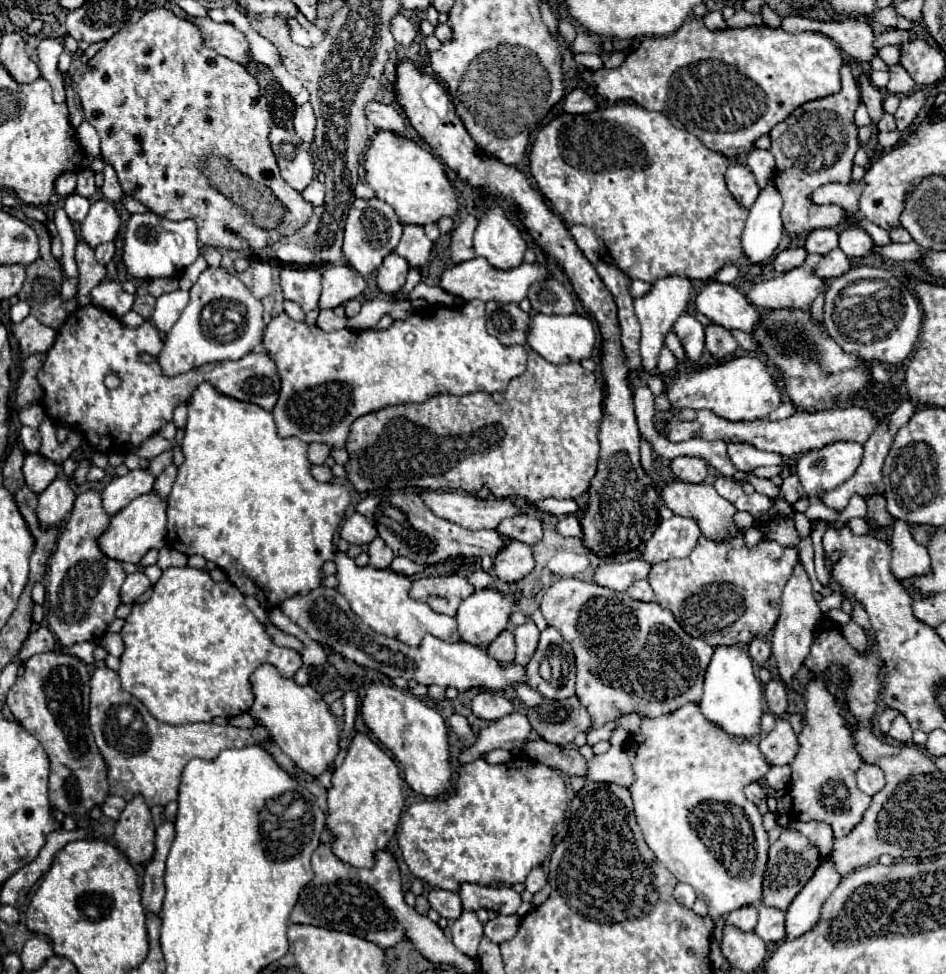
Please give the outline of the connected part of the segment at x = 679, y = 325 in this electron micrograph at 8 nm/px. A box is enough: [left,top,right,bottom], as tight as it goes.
[672,314,704,360]

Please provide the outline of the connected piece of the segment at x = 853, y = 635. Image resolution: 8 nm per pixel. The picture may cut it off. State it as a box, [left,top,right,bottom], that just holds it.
[842,622,868,654]

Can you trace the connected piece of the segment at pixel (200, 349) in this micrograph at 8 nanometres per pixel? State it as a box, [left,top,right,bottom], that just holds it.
[158,268,262,376]

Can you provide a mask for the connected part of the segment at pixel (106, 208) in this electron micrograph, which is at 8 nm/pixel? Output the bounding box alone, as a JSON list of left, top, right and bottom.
[80,200,120,248]

